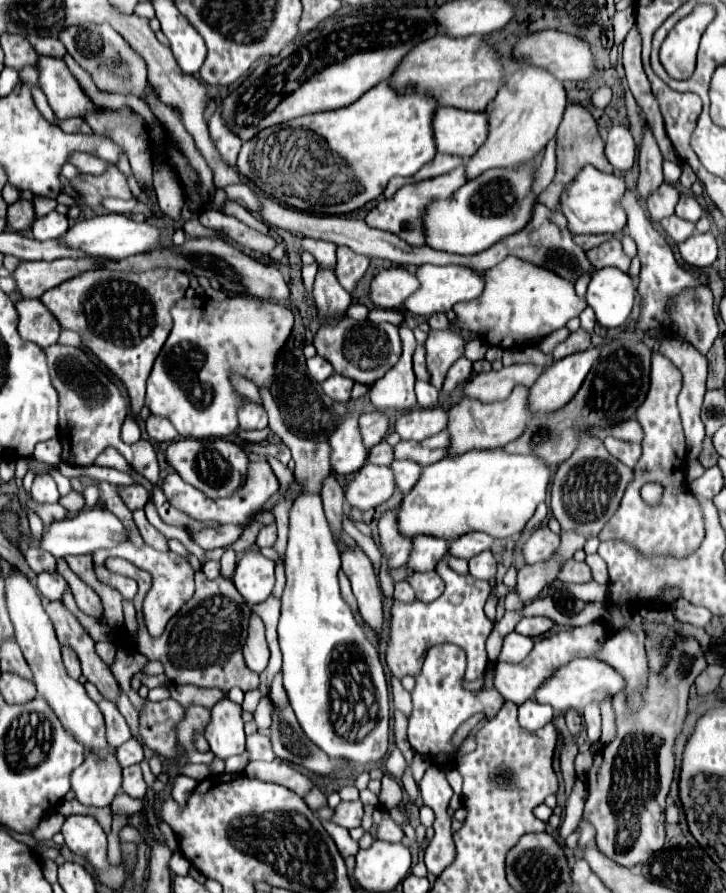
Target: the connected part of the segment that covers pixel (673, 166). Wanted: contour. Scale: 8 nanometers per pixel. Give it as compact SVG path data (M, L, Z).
M663 161L663 175L665 175L665 181L667 181L667 183L679 181L681 165L679 165L679 163L671 163L671 161Z

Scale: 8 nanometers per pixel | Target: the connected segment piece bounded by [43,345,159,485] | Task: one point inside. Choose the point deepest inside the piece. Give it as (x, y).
(91, 409)

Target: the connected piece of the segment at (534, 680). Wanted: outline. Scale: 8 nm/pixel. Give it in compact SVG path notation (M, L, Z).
M591 623L591 625L585 625L585 627L565 627L565 629L561 629L559 633L537 641L535 647L531 649L529 657L525 657L525 661L517 663L517 665L509 665L509 663L497 661L497 663L495 663L495 669L493 669L495 689L503 695L503 699L521 705L521 703L525 703L527 699L533 697L535 689L537 689L557 667L569 663L569 661L575 659L575 657L589 657L589 655L597 653L597 651L603 647L605 639L607 639L607 633L603 631L603 627L601 627L599 623Z

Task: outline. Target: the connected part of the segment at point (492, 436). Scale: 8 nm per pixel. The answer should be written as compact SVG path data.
M515 387L513 393L503 401L481 403L461 399L457 405L453 405L449 409L449 425L445 427L449 437L453 437L453 451L449 449L449 457L459 457L461 453L467 453L471 449L499 449L515 441L525 431L525 425L533 415L527 407L527 397L527 387Z

